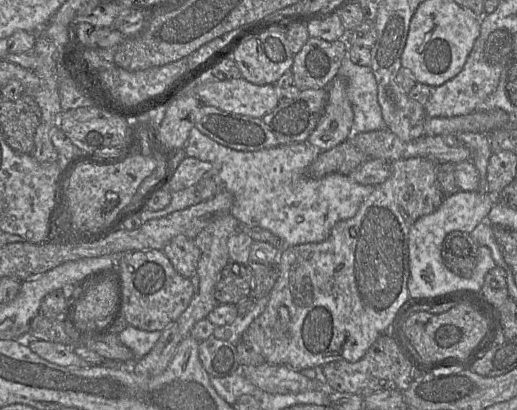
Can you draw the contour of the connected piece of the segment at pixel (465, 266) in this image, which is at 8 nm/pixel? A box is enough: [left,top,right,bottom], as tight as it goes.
[440,231,479,278]

